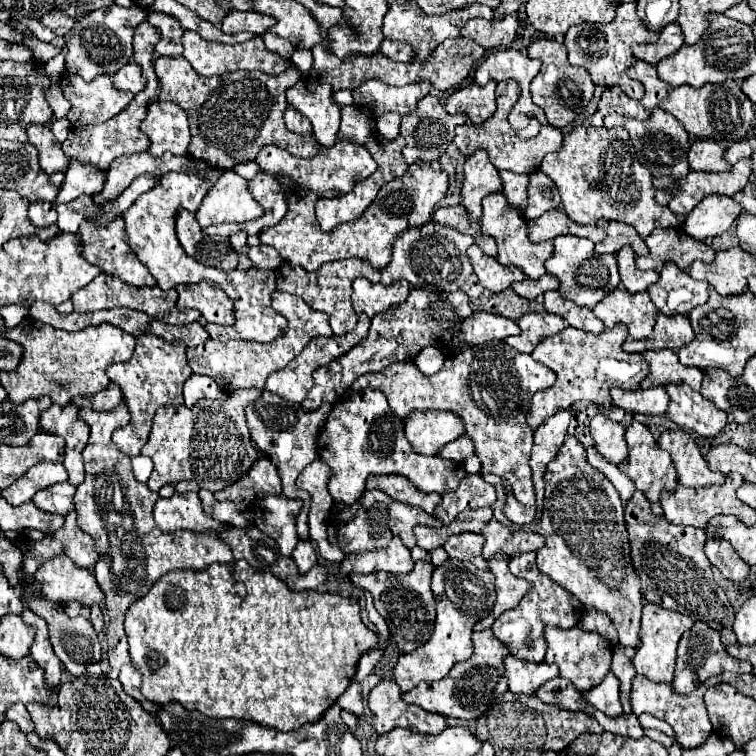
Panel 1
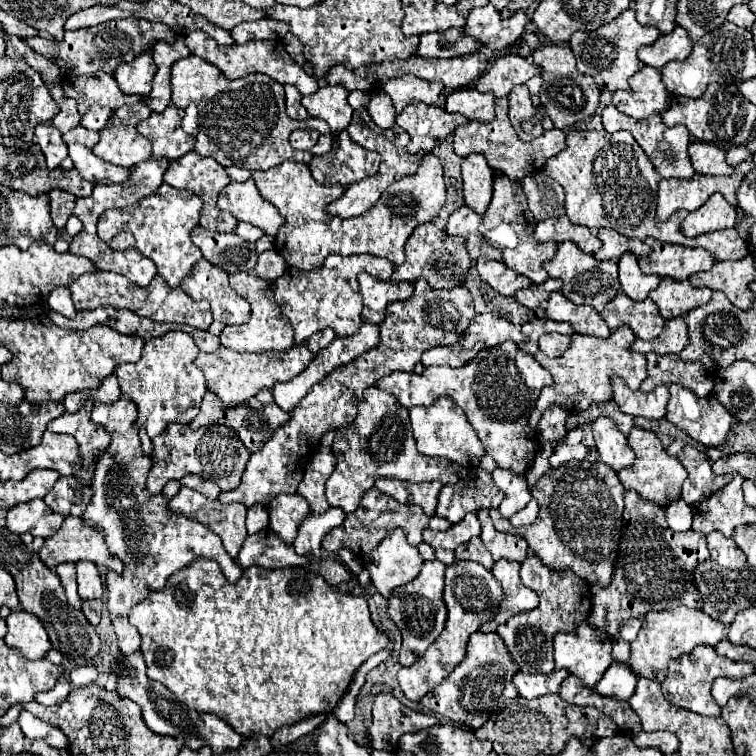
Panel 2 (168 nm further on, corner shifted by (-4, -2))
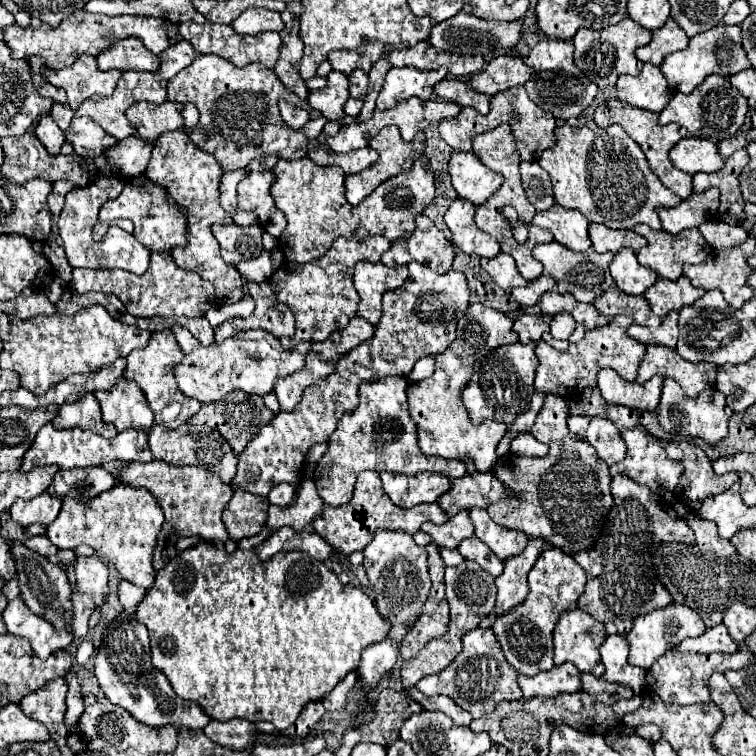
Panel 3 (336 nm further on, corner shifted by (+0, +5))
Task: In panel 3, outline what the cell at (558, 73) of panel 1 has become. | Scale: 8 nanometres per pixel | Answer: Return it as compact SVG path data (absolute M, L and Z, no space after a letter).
M543 40L535 44L535 48L527 56L527 64L535 70L535 78L525 82L529 98L545 112L551 112L557 120L577 118L593 102L597 84L587 80L587 76L575 66L571 40Z

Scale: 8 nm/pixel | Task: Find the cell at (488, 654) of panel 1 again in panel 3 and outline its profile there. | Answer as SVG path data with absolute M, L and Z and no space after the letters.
M469 630L463 636L463 650L459 652L459 656L439 674L433 676L425 676L423 680L417 682L417 690L425 696L437 696L437 694L445 694L449 698L453 698L463 710L471 712L473 718L483 718L489 712L495 710L495 706L501 700L517 700L521 698L521 688L517 684L517 672L515 668L511 668L511 664L507 664L497 636L495 632L489 630Z

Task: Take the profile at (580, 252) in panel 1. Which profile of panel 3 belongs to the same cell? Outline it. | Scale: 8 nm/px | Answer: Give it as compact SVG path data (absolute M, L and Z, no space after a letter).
M549 242L549 244L539 244L533 250L533 256L543 264L545 272L555 278L557 290L561 294L567 294L567 292L573 294L579 302L593 302L599 294L603 294L611 286L615 286L615 282L613 282L613 278L609 274L609 262L615 256L611 252L605 252L605 254L597 254L595 250L571 252L569 248L565 248L559 242Z

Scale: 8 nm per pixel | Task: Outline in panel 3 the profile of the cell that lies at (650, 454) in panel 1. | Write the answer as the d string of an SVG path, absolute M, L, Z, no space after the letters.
M635 426L633 430L625 430L623 434L623 440L627 444L627 454L621 462L617 462L617 472L619 474L625 474L627 478L639 482L639 484L647 484L653 492L659 492L659 494L665 494L665 492L671 492L675 490L681 474L683 474L683 464L679 464L677 460L671 460L665 450L661 448L659 440L655 436L651 436L643 426Z

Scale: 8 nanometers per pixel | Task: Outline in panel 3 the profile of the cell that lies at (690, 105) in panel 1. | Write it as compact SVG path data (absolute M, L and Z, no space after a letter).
M711 74L691 94L675 92L671 102L667 104L667 108L659 114L659 124L665 126L669 122L677 122L689 134L707 138L707 140L715 140L715 144L719 144L721 140L731 138L739 132L747 112L749 112L747 98L737 88L733 88L727 78L723 78L719 74Z

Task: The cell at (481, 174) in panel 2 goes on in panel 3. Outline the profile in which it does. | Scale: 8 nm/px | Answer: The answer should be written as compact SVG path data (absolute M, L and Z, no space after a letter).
M453 152L449 174L459 198L481 206L503 182L503 176L489 170L473 152Z

